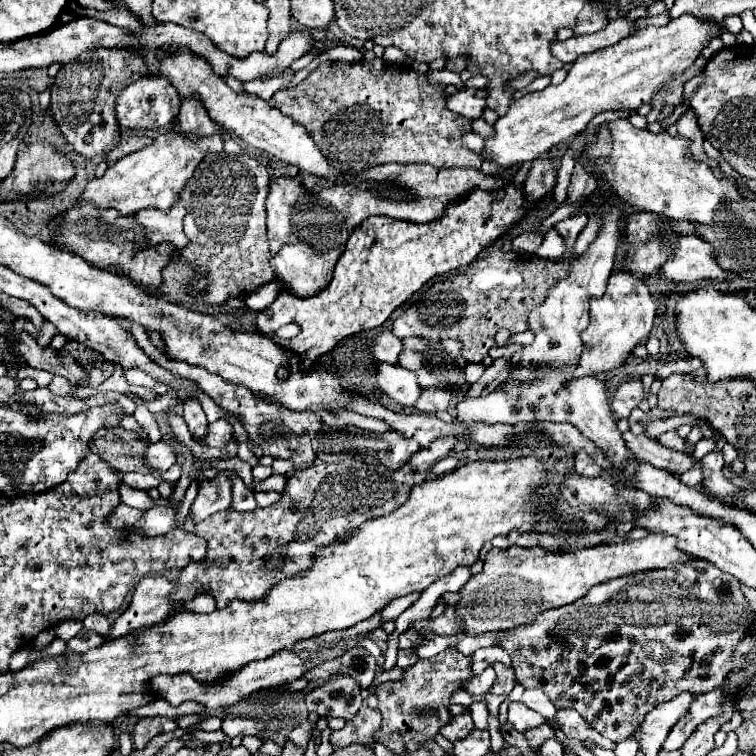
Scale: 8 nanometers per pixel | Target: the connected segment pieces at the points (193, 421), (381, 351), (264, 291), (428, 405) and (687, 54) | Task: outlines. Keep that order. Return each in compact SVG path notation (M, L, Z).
M194 397L186 399L183 405L183 415L193 439L198 440L204 437L208 430L209 422L202 405L198 403L198 399L194 399Z
M384 331L374 341L374 355L384 363L398 363L398 355L402 353L402 341L394 337L390 331Z
M270 281L246 297L246 307L252 311L262 311L274 301L274 297L278 297L278 291L282 291L282 283Z
M434 387L434 389L424 389L420 399L418 399L418 405L414 405L418 411L422 413L438 413L438 411L446 411L448 409L448 403L450 403L450 391L448 389L440 389L440 387Z
M682 15L664 27L646 27L626 39L620 39L616 45L598 49L594 53L580 55L560 85L548 85L544 91L526 93L524 97L510 103L508 111L502 117L498 117L498 121L494 123L494 137L484 139L484 151L480 157L490 163L496 163L500 167L512 167L516 163L520 165L524 161L532 161L532 159L544 155L552 147L572 139L576 133L582 133L584 127L588 125L588 121L598 113L612 111L612 109L634 111L642 103L650 103L650 99L658 91L662 91L662 87L666 87L668 81L680 77L696 61L696 57L708 45L708 41L712 37L718 37L718 33L720 33L718 29L720 29L720 25L702 23L694 15Z

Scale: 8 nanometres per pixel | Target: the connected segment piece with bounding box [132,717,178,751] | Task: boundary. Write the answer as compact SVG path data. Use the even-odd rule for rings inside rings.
M152 717L152 719L140 719L136 725L134 725L134 731L132 731L132 741L134 741L134 747L140 751L144 749L152 737L160 735L160 733L166 733L166 731L174 731L178 729L178 721L176 719L168 719L168 717Z

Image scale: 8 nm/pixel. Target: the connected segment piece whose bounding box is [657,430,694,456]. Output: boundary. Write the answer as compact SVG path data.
M675 430L667 431L657 439L658 443L670 449L675 449L687 455L693 456L694 446L687 446L685 439L677 435Z

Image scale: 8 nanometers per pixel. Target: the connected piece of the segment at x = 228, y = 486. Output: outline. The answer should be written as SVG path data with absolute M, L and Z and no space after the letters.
M228 471L228 473L220 473L214 479L206 479L200 483L198 497L192 503L194 521L200 523L212 513L228 509L230 503L232 503L232 473Z

